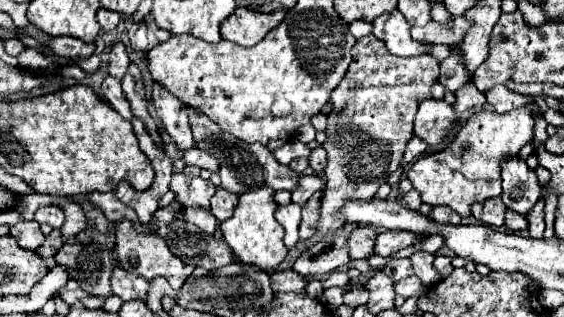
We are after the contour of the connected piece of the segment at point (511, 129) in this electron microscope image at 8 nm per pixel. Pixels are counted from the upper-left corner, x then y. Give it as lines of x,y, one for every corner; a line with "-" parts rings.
525,104
507,114
481,110
459,128
457,136
445,150
415,160
407,178
413,182
415,190
421,192
423,202
431,206
445,204
459,216
471,216
471,204
501,194
501,162
515,158
519,150
531,142
535,120
541,114
537,104

